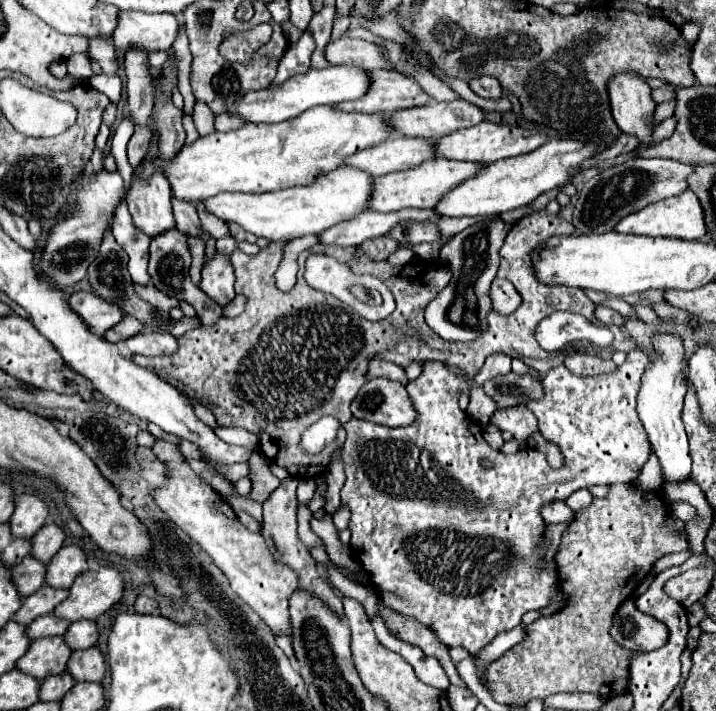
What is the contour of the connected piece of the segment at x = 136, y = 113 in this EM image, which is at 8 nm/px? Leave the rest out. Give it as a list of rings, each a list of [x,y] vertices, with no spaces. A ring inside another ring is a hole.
[[[130,48],[126,52],[124,66],[128,76],[128,114],[132,114],[134,126],[148,126],[154,106],[154,76],[148,64],[148,52]]]

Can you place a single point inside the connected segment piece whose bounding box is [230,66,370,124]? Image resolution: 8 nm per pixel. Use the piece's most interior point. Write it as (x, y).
(335, 84)

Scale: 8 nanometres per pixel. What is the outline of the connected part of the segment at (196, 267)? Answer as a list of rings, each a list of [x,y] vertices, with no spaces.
[[[187,236],[187,242],[192,254],[192,266],[190,266],[190,278],[194,282],[194,286],[200,286],[200,270],[204,266],[204,252],[206,252],[206,244],[204,238]]]

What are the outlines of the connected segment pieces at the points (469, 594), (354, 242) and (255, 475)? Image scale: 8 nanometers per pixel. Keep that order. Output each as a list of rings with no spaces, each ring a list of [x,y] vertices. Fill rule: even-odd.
[[[632,350],[632,352],[628,352],[626,362],[622,366],[618,366],[618,370],[614,374],[586,376],[584,378],[584,376],[572,374],[562,364],[562,366],[552,368],[544,376],[546,394],[540,402],[530,402],[528,408],[537,418],[539,431],[543,431],[544,438],[550,442],[556,442],[560,446],[560,452],[564,454],[564,466],[560,470],[552,470],[546,462],[546,456],[538,450],[518,450],[512,456],[490,450],[488,442],[482,438],[482,428],[466,412],[462,412],[458,408],[460,394],[470,394],[470,384],[468,384],[464,372],[458,370],[458,368],[450,368],[444,362],[424,362],[422,364],[422,374],[416,380],[410,380],[408,386],[406,386],[408,394],[414,398],[416,410],[420,414],[416,424],[406,426],[406,428],[386,428],[386,426],[380,426],[380,424],[374,424],[374,422],[350,418],[350,422],[344,426],[346,432],[348,432],[348,438],[346,438],[346,442],[342,446],[342,452],[340,452],[344,472],[346,472],[346,482],[340,490],[340,496],[342,496],[342,504],[348,506],[348,510],[350,510],[350,524],[348,524],[348,528],[352,532],[350,546],[354,550],[356,558],[360,560],[360,564],[372,574],[372,582],[378,586],[380,598],[384,600],[384,604],[394,608],[396,612],[400,612],[404,616],[418,618],[424,626],[434,630],[434,634],[438,636],[438,640],[442,644],[462,646],[470,654],[476,654],[496,634],[522,624],[522,614],[524,612],[540,610],[540,608],[548,606],[548,602],[552,602],[552,596],[560,594],[560,578],[558,578],[556,562],[544,562],[546,522],[542,518],[542,508],[546,504],[556,502],[556,500],[566,500],[578,488],[588,488],[593,485],[611,485],[612,482],[618,482],[618,480],[620,482],[632,482],[640,476],[640,470],[648,460],[648,436],[646,436],[646,432],[644,432],[644,428],[642,428],[642,424],[636,416],[636,405],[640,390],[640,378],[643,376],[646,364],[648,364],[648,354],[642,352],[642,350]]]
[[[428,208],[428,210],[398,210],[396,214],[376,214],[374,210],[368,210],[348,222],[336,224],[328,230],[324,230],[320,236],[322,244],[330,244],[330,246],[358,246],[360,242],[368,240],[368,238],[376,238],[376,236],[386,236],[388,230],[392,230],[392,226],[396,226],[396,222],[408,222],[408,218],[412,218],[412,222],[438,222],[438,214],[436,210]]]
[[[257,451],[252,453],[249,466],[252,490],[250,490],[250,494],[248,494],[246,498],[262,504],[262,502],[266,502],[268,494],[270,494],[274,488],[278,487],[280,480],[270,474],[269,460]]]

